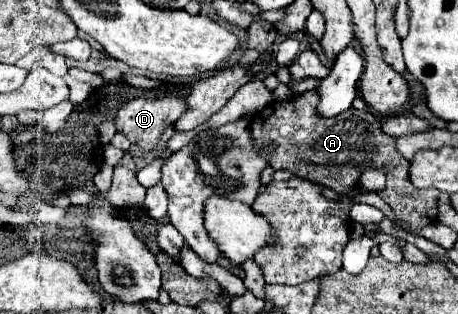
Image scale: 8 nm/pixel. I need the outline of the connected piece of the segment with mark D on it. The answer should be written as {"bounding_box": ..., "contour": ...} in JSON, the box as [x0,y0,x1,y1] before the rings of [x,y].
{"bounding_box":[115,97,189,151],"contour":[[[137,97],[119,109],[115,123],[117,131],[123,133],[131,143],[141,149],[155,151],[167,127],[173,127],[175,121],[189,109],[187,99],[181,97]]]}

